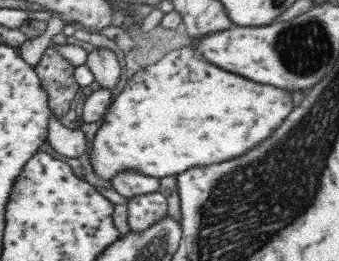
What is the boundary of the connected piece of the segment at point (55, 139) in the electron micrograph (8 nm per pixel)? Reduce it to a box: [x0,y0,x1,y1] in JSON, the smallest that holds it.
[47,116,90,158]

